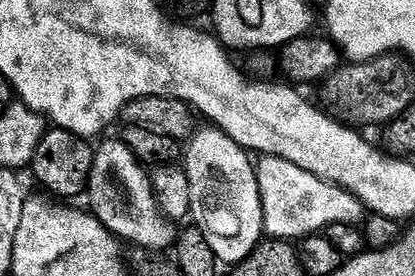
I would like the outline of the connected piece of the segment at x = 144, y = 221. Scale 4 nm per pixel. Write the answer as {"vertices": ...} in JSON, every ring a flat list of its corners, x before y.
{"vertices":[[123,139,108,140,101,148,97,147,94,152,94,166,88,179,86,189,87,199,92,199,91,211,96,219,101,220,109,232,121,241,138,248,149,248,152,252,163,253,175,245,178,232,170,223,164,211,160,208,160,202,156,199,156,192,152,189,152,178,149,169,140,163,140,159,126,147]]}

